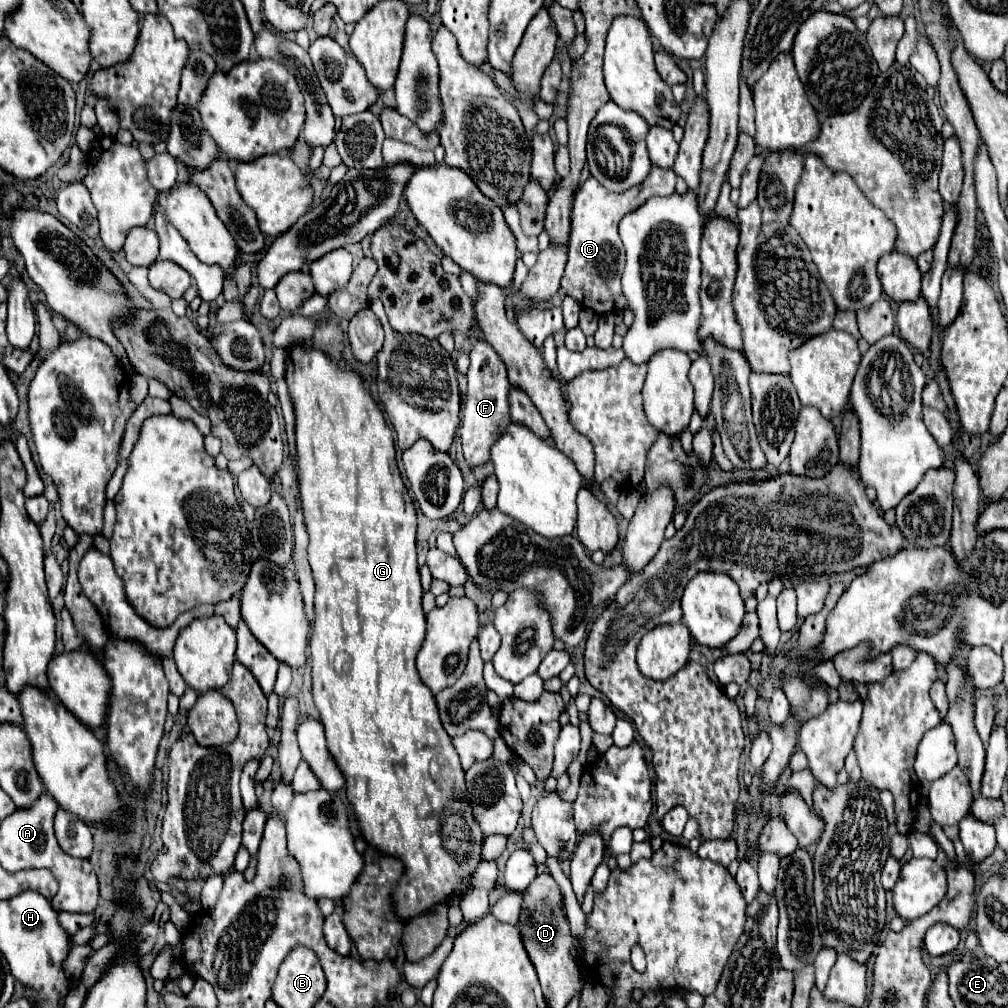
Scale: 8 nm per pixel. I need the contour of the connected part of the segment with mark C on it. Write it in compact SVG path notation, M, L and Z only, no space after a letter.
M653 166L647 180L625 190L611 192L589 176L575 192L573 214L571 214L571 236L569 236L569 258L561 278L561 288L565 296L571 296L581 306L607 314L625 308L625 296L621 292L621 272L623 272L623 242L619 238L619 220L625 212L635 210L651 196L669 196L675 192L675 172L673 168Z

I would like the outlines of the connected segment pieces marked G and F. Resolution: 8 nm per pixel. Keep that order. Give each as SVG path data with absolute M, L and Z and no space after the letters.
M305 340L293 344L287 348L287 360L285 360L285 382L289 388L289 396L293 402L293 412L295 412L295 444L297 444L297 476L299 476L299 494L301 494L301 508L303 508L303 518L305 518L305 528L309 534L309 564L313 570L313 580L315 580L315 620L313 620L313 632L311 632L311 668L313 668L313 700L315 706L321 714L321 722L325 726L325 736L327 736L327 748L333 754L335 762L339 764L341 772L345 774L345 786L347 786L347 796L351 806L355 808L355 816L361 824L361 834L365 840L381 848L381 852L389 852L391 856L401 856L405 860L407 872L397 886L397 892L393 892L393 900L397 906L397 914L403 920L409 920L413 916L419 916L421 912L429 910L431 906L443 902L459 884L461 878L465 878L469 872L477 868L479 854L481 854L481 830L477 828L473 814L471 814L471 804L465 792L465 782L463 782L463 768L459 764L459 756L451 744L449 734L445 732L439 712L435 706L435 696L429 688L425 688L423 680L417 674L415 668L415 658L425 642L425 612L421 606L423 598L423 588L419 580L419 566L417 566L417 550L415 550L415 532L417 532L417 512L413 506L413 500L401 480L399 468L397 468L397 458L395 458L395 442L393 442L393 432L385 422L385 416L377 402L373 400L365 378L347 366L343 360L337 364L335 360L329 358L331 354L313 346L305 346Z
M477 340L475 346L471 348L471 364L467 372L467 396L465 396L465 406L461 412L461 442L463 442L463 454L469 466L485 464L489 462L489 448L493 446L493 436L505 424L511 420L509 416L509 402L507 402L507 390L509 390L509 380L507 380L507 370L503 360L493 352L493 348L485 340Z

